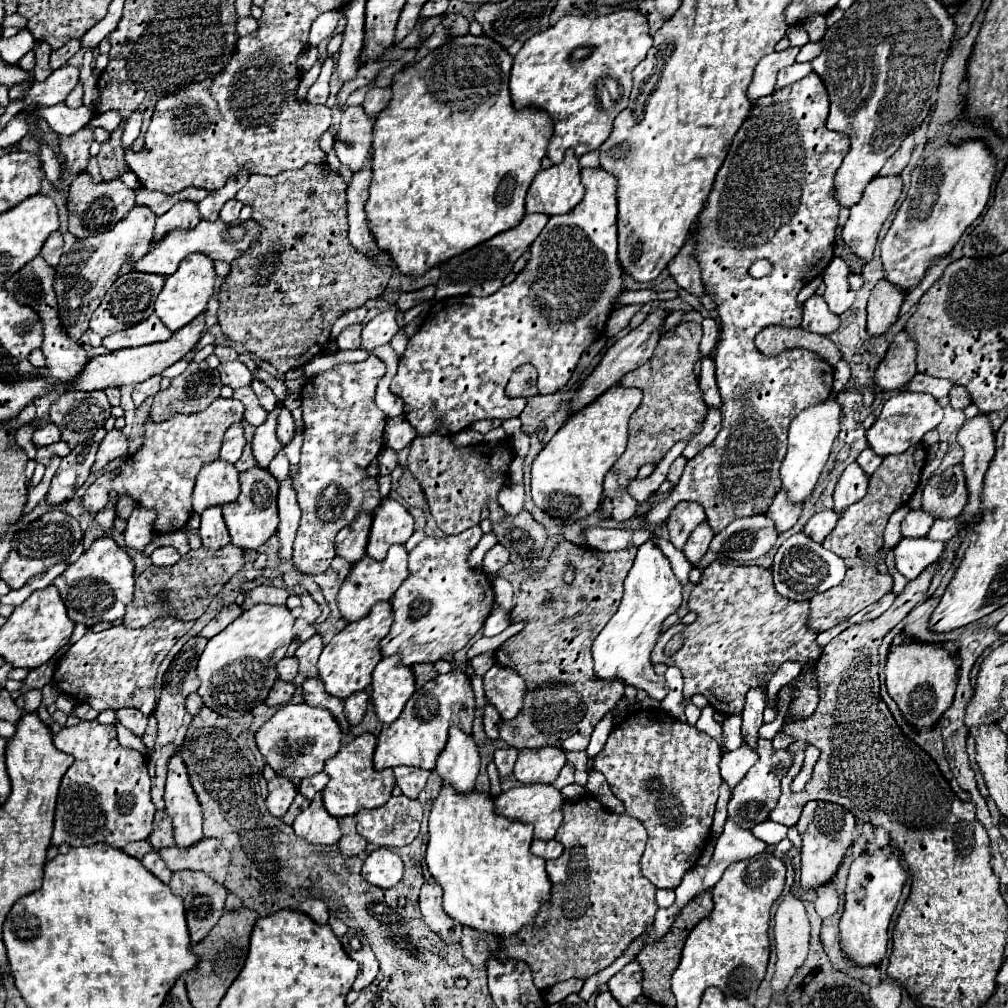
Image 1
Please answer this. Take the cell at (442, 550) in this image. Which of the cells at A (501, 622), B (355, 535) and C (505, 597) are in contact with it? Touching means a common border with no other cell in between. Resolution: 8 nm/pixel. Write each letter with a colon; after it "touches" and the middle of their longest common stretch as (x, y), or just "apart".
A: touches (488, 615)
B: apart
C: touches (493, 594)

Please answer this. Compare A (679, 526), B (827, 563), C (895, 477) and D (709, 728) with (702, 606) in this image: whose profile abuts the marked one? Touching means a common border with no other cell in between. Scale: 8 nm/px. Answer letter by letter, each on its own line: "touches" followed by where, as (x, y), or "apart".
A: apart
B: touches (780, 593)
C: touches (806, 619)
D: touches (712, 706)

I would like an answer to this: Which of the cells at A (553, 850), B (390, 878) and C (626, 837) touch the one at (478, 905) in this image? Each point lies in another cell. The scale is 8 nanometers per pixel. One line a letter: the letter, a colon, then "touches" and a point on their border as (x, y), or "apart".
A: touches (532, 853)
B: apart
C: touches (539, 908)

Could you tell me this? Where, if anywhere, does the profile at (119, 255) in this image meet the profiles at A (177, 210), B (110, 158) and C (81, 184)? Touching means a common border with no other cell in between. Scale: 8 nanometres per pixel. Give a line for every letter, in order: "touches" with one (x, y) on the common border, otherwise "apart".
A: touches (153, 230)
B: apart
C: touches (109, 226)

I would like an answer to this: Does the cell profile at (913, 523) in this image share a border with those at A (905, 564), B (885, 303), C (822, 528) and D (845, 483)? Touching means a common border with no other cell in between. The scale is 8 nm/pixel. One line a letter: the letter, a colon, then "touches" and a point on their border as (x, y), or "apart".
A: touches (913, 537)
B: apart
C: apart
D: apart

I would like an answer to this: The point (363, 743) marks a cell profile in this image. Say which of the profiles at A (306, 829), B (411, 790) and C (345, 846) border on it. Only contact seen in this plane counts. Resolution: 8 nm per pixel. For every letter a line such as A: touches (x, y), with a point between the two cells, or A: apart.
A: touches (325, 807)
B: touches (394, 777)
C: touches (345, 816)

